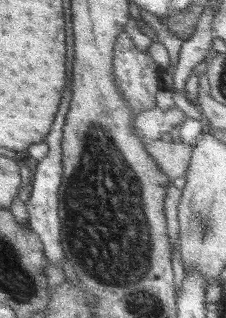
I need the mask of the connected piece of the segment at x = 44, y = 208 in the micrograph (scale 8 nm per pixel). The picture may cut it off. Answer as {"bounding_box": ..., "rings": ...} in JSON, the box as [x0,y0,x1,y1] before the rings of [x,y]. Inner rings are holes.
{"bounding_box":[24,81,73,265],"rings":[[[71,81],[68,82],[68,87],[64,89],[64,97],[62,97],[62,103],[60,104],[60,111],[55,116],[55,120],[52,127],[51,135],[48,135],[48,139],[45,142],[49,145],[48,154],[39,159],[37,164],[37,170],[35,172],[35,178],[32,185],[32,193],[30,198],[24,202],[29,215],[29,228],[37,233],[39,238],[43,242],[43,247],[46,249],[48,259],[54,265],[61,265],[62,259],[64,259],[64,253],[62,253],[62,247],[60,247],[60,217],[58,217],[59,201],[58,191],[61,184],[61,177],[63,174],[63,167],[61,164],[62,150],[61,141],[64,123],[66,123],[66,115],[69,113],[70,102],[72,101],[73,87],[71,87]]]}

